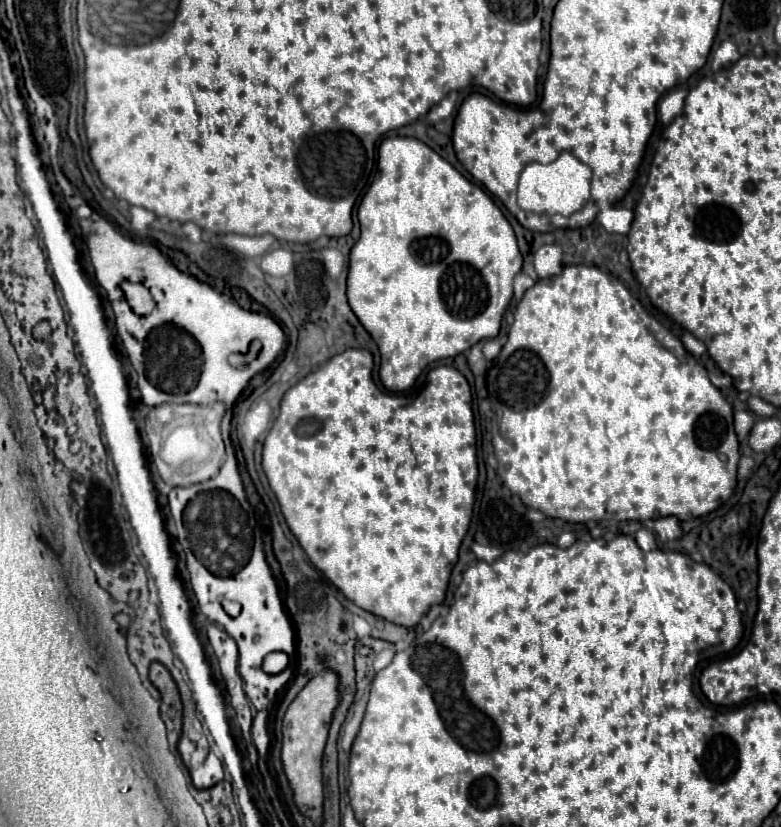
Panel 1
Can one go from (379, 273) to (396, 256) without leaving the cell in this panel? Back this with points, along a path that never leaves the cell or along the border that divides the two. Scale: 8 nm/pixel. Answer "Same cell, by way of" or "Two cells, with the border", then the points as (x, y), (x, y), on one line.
Same cell, by way of (390, 268)

